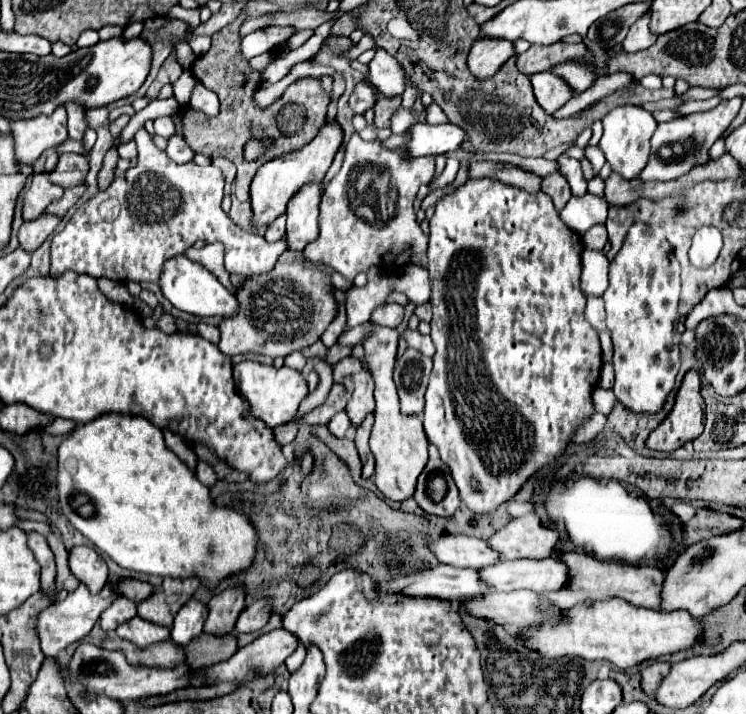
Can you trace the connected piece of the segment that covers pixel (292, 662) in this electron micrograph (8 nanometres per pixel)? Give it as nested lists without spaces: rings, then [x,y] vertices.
[[[298,639],[296,653],[294,653],[294,655],[290,655],[290,657],[286,659],[286,667],[288,667],[288,671],[290,671],[290,673],[294,673],[294,671],[296,671],[296,669],[302,665],[304,655],[306,655],[306,649],[304,645],[302,645],[302,642]]]

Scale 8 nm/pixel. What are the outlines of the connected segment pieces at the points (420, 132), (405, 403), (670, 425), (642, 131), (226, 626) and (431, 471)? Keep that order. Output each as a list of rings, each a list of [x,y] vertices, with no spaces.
[[[418,123],[410,127],[412,139],[406,143],[406,151],[410,157],[424,157],[424,155],[440,155],[446,151],[456,151],[468,141],[468,133],[456,123],[444,125],[428,125]]]
[[[406,349],[404,355],[396,359],[394,383],[398,387],[402,413],[424,411],[424,391],[428,385],[430,369],[432,369],[432,359],[414,349]]]
[[[688,371],[676,393],[676,401],[666,419],[648,435],[646,447],[672,453],[686,441],[696,439],[704,431],[704,399],[700,395],[700,377]]]
[[[622,105],[612,109],[602,119],[604,135],[600,139],[600,149],[606,155],[606,161],[612,165],[612,169],[622,175],[624,179],[636,179],[638,173],[646,167],[648,155],[650,155],[650,137],[656,131],[656,119],[650,111],[638,107],[638,105]]]
[[[244,585],[226,587],[222,593],[214,595],[208,603],[210,615],[206,619],[204,631],[214,633],[214,635],[234,631],[234,623],[236,623],[240,611],[244,609],[244,601],[246,601],[246,587]]]
[[[430,445],[430,459],[418,477],[414,499],[426,513],[438,517],[450,517],[460,507],[458,487],[448,465],[440,459],[436,445]]]

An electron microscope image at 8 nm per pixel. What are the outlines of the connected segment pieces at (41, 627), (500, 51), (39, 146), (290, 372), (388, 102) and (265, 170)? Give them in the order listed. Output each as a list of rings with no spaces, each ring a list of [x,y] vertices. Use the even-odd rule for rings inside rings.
[[[106,583],[104,589],[98,595],[90,595],[86,585],[80,585],[80,589],[76,589],[74,593],[68,593],[64,601],[56,601],[48,609],[44,609],[38,615],[38,627],[36,627],[38,635],[40,635],[44,655],[60,655],[70,643],[84,639],[92,631],[92,627],[98,621],[100,613],[104,609],[108,609],[118,597],[120,597],[120,593],[110,583]]]
[[[476,39],[470,55],[468,55],[468,69],[474,77],[486,79],[494,77],[500,67],[514,55],[512,41],[502,39]]]
[[[58,107],[52,115],[34,119],[22,119],[10,123],[14,137],[16,159],[24,165],[32,165],[46,149],[58,147],[68,139],[66,109]]]
[[[242,361],[234,367],[234,379],[238,381],[238,391],[242,393],[242,397],[250,401],[252,413],[262,417],[262,421],[266,421],[266,425],[270,425],[272,429],[294,419],[298,413],[298,405],[308,395],[308,383],[304,375],[286,365],[276,369],[272,365],[262,365],[258,361]]]
[[[366,79],[366,83],[376,91],[376,103],[374,103],[374,113],[376,113],[376,117],[374,117],[374,123],[376,123],[378,127],[388,127],[388,121],[390,121],[392,111],[396,111],[396,109],[400,107],[400,97],[386,99],[384,93],[382,93],[376,85],[372,85],[368,79]]]
[[[336,121],[328,123],[326,127],[322,127],[322,131],[318,133],[318,137],[314,141],[310,141],[308,145],[304,145],[302,149],[294,151],[294,153],[286,153],[282,157],[276,157],[274,161],[264,163],[254,179],[252,179],[252,189],[250,189],[250,203],[252,203],[252,225],[256,229],[270,225],[270,221],[274,221],[278,215],[282,215],[286,211],[288,201],[308,183],[318,183],[322,181],[326,169],[330,167],[334,153],[338,151],[338,147],[342,145],[344,133],[340,129],[340,125]]]

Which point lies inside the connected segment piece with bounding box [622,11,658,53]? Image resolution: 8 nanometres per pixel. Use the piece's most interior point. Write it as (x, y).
(639, 37)

